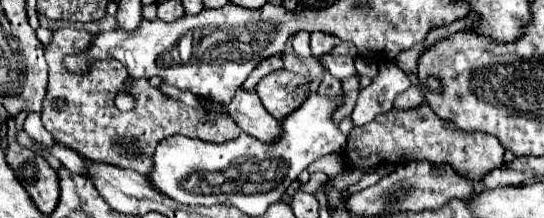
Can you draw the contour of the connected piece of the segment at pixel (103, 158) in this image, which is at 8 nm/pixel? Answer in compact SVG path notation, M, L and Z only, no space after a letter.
M59 28L53 32L51 42L45 46L48 65L49 92L43 100L43 126L57 138L59 144L79 152L93 162L111 166L131 168L139 174L151 174L151 158L161 140L173 134L199 138L205 142L229 142L241 134L241 128L227 114L209 112L203 106L189 108L179 100L171 100L159 88L151 86L149 80L133 80L129 94L135 100L133 110L121 112L115 106L115 96L125 90L127 70L115 58L93 60L87 72L73 74L63 63L67 55L86 50L93 40L93 32L77 28Z

